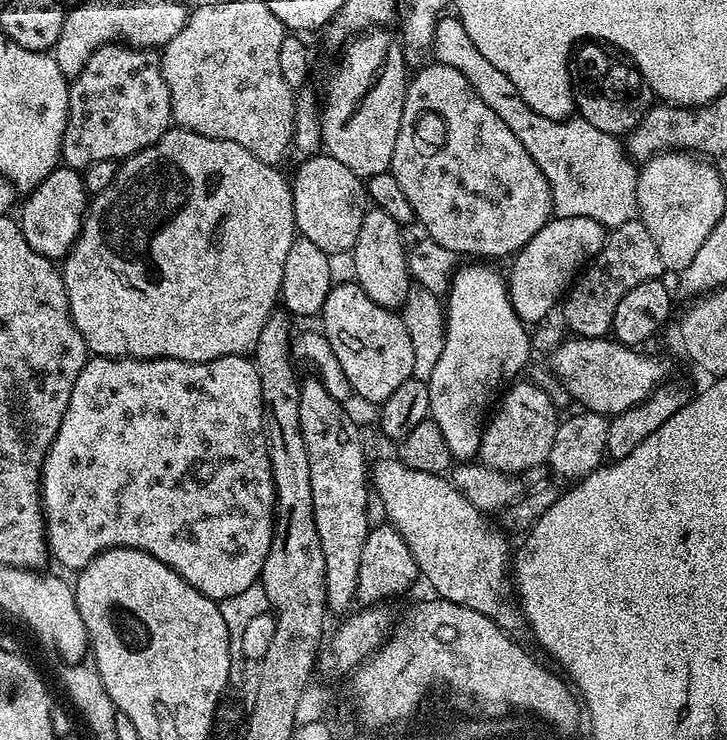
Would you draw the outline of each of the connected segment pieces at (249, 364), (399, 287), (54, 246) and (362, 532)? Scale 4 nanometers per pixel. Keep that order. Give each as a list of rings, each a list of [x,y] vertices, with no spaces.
[[[92,356],[82,366],[82,374],[78,374],[78,382],[74,382],[74,390],[70,390],[70,406],[66,406],[66,414],[62,418],[62,426],[58,426],[58,434],[50,446],[50,450],[44,456],[44,469],[40,472],[40,498],[44,501],[44,526],[48,530],[48,551],[51,559],[56,560],[64,568],[79,570],[86,567],[90,561],[108,548],[137,548],[154,558],[158,562],[166,562],[166,566],[174,569],[194,590],[198,590],[206,598],[214,601],[222,601],[224,598],[233,597],[250,585],[259,581],[262,574],[262,566],[266,562],[266,554],[270,554],[270,542],[272,541],[272,526],[276,514],[276,495],[274,494],[274,478],[270,470],[270,458],[266,446],[266,434],[264,433],[264,407],[262,406],[262,382],[258,382],[258,370],[255,363],[248,356],[227,356],[226,358],[214,358],[210,362],[195,364],[194,362],[182,362],[181,360],[117,360],[115,356]]]
[[[375,206],[369,207],[362,218],[362,227],[358,230],[358,242],[354,242],[350,253],[352,268],[356,271],[355,283],[360,284],[362,290],[366,290],[366,294],[370,294],[370,298],[374,298],[374,302],[378,302],[378,306],[393,310],[403,309],[408,292],[414,287],[414,281],[408,271],[408,253],[405,251],[400,237],[400,228],[401,225],[394,222],[394,218],[390,218],[390,214],[385,214],[383,210],[378,210]]]
[[[57,166],[34,191],[27,193],[18,223],[26,242],[38,254],[53,262],[63,261],[78,238],[90,194],[84,189],[84,177],[75,168]]]
[[[305,379],[300,385],[298,418],[306,442],[306,458],[310,458],[314,526],[318,526],[318,542],[322,542],[322,558],[326,562],[328,611],[347,613],[356,600],[358,562],[362,562],[362,546],[370,527],[370,468],[367,463],[364,465],[364,440],[360,437],[359,426],[352,421],[345,405],[326,390],[322,381],[311,379]]]

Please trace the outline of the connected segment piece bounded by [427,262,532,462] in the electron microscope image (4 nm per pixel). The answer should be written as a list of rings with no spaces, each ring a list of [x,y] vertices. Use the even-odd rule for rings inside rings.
[[[468,262],[466,266],[457,267],[453,273],[451,288],[446,293],[446,307],[443,309],[445,346],[427,382],[430,390],[429,417],[436,423],[438,430],[442,430],[442,438],[446,438],[446,446],[450,446],[450,454],[456,462],[471,461],[479,453],[480,434],[486,423],[484,404],[491,402],[492,392],[499,393],[505,385],[519,377],[516,375],[520,367],[527,362],[532,352],[529,329],[514,310],[505,273],[488,264],[491,263]]]

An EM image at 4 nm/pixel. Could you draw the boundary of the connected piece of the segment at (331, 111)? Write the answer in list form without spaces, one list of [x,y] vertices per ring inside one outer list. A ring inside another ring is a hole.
[[[373,30],[347,41],[344,57],[328,80],[328,97],[322,100],[320,139],[323,151],[338,158],[346,170],[354,170],[361,178],[389,171],[394,142],[398,142],[410,69],[404,63],[401,41],[390,33]]]

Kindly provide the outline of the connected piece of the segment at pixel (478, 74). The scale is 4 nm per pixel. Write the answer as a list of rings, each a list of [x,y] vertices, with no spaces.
[[[455,14],[440,17],[434,30],[432,56],[435,63],[454,66],[474,86],[478,98],[510,126],[510,131],[522,146],[526,146],[526,154],[538,162],[538,170],[546,178],[552,195],[552,211],[562,218],[594,218],[594,222],[611,230],[626,222],[637,219],[638,206],[638,175],[637,165],[628,150],[625,141],[618,136],[602,134],[590,122],[579,118],[567,120],[551,120],[542,118],[518,94],[514,82],[488,61],[484,49],[479,43],[472,41],[468,33],[469,25]]]

